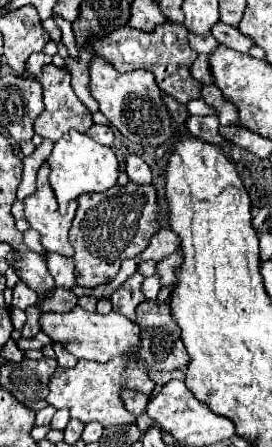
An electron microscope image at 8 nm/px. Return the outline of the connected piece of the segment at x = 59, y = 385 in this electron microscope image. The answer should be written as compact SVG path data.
M113 358L105 364L95 360L79 360L73 368L61 368L57 366L55 374L49 382L49 396L47 402L55 408L67 408L71 418L77 418L85 424L89 422L101 422L105 428L109 426L121 426L121 424L135 424L135 416L125 410L125 402L121 398L121 390L135 390L141 394L151 394L155 388L155 382L149 380L145 370L129 362L127 358Z

